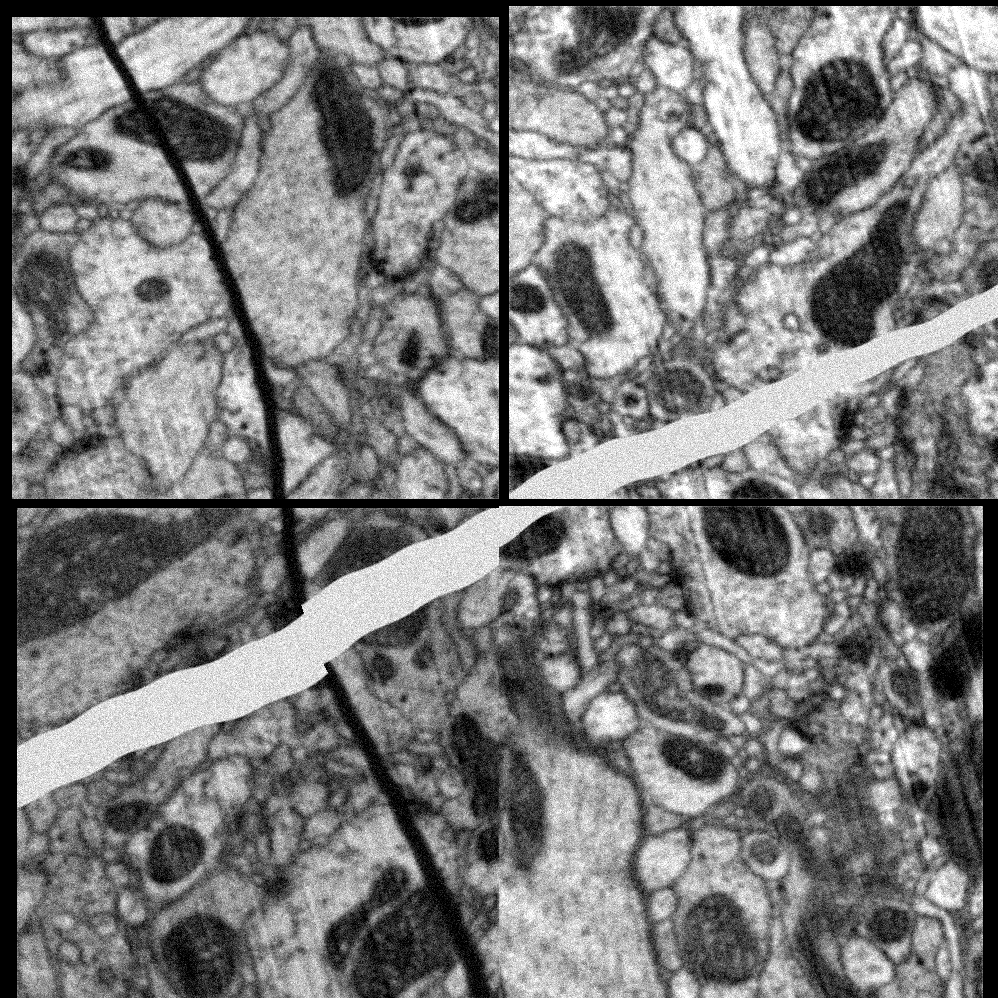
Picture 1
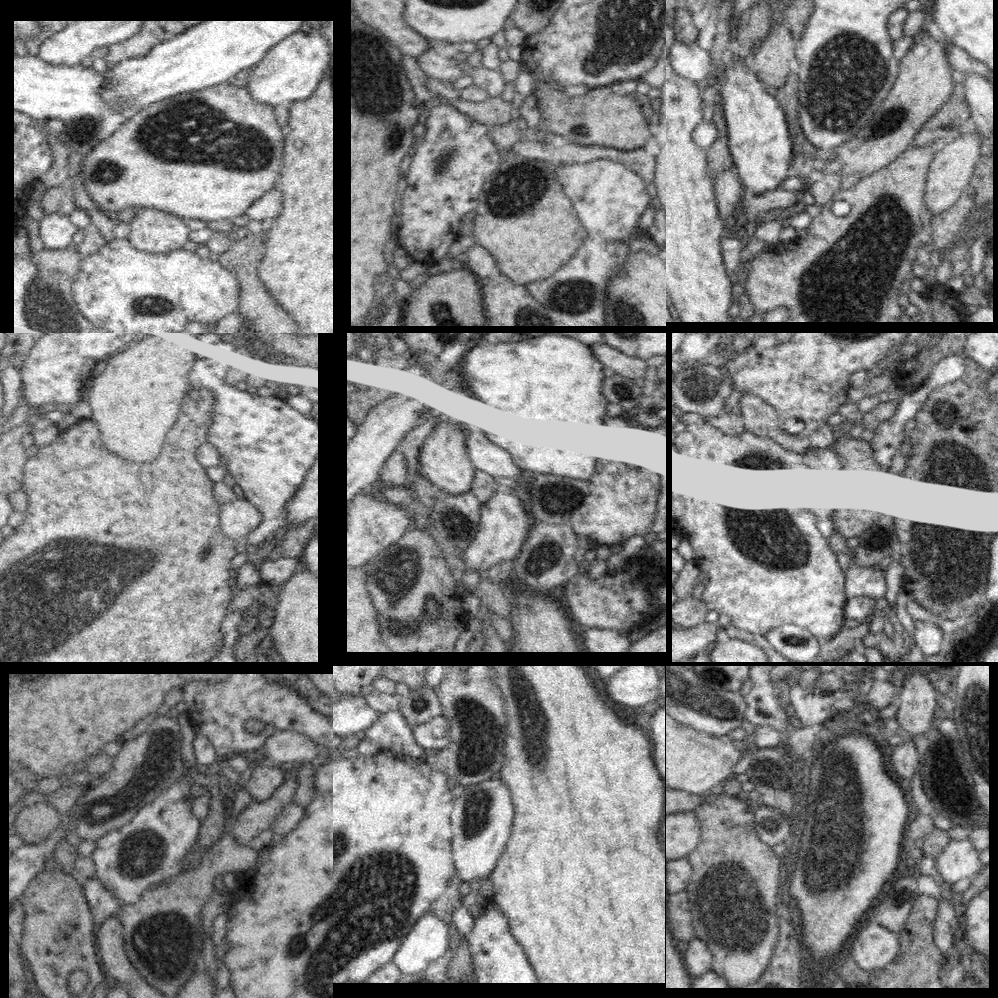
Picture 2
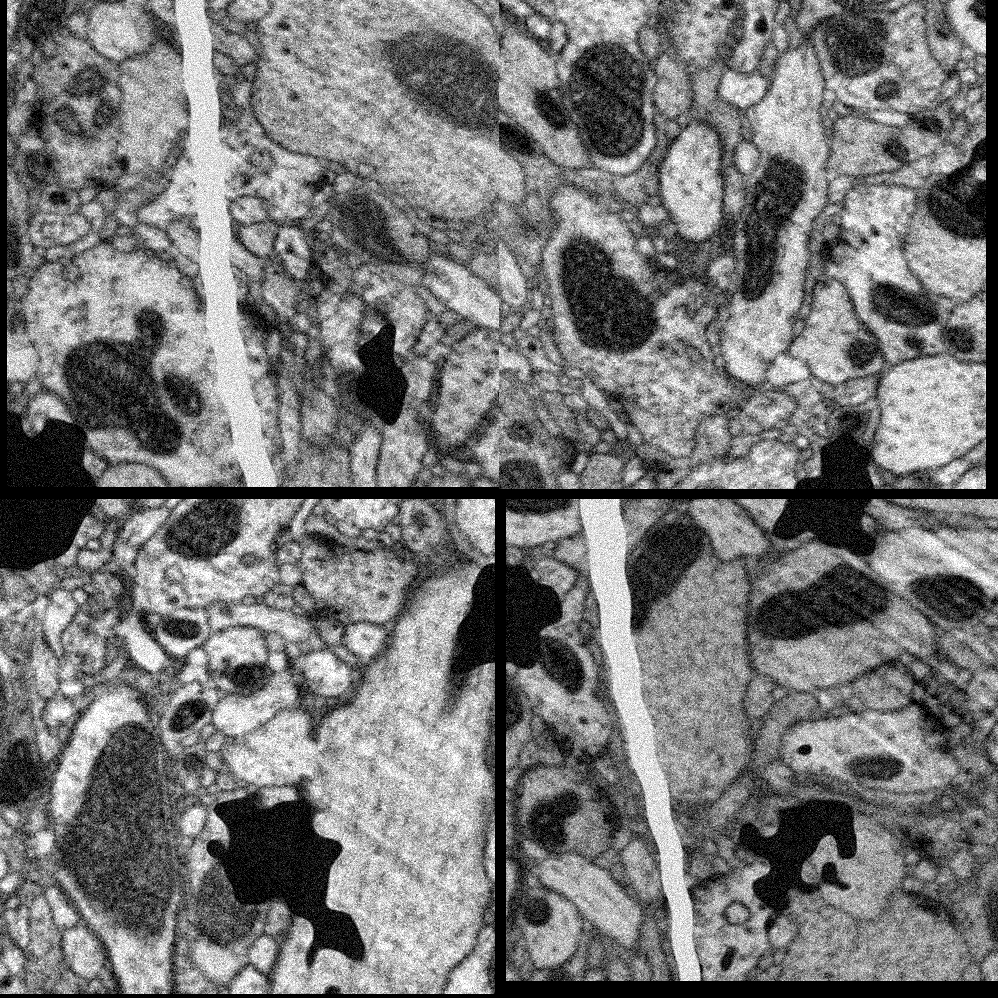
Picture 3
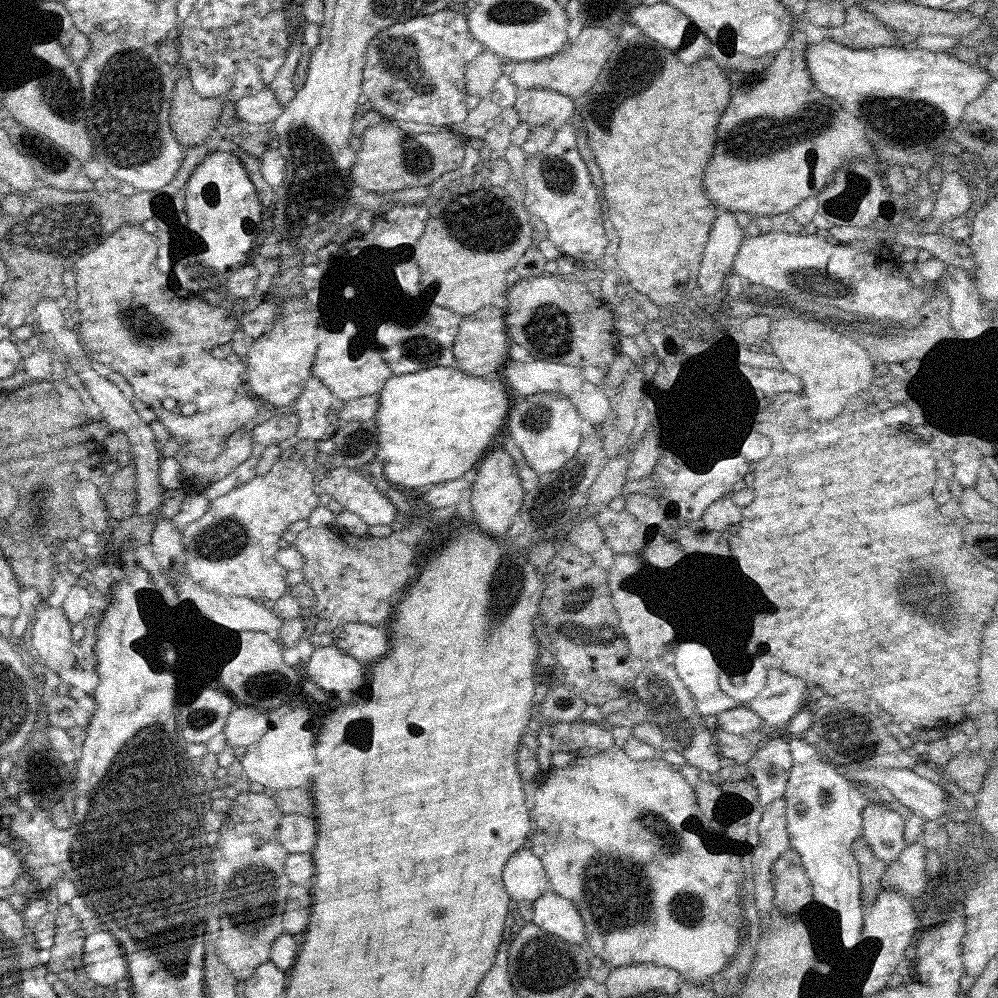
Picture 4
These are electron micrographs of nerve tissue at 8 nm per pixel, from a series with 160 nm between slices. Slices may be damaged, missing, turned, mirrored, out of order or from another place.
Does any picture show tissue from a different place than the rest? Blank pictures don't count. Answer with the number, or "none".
none

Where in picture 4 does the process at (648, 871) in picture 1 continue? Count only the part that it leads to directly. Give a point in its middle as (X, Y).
(298, 833)

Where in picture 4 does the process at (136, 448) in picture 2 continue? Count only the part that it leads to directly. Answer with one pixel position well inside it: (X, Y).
(832, 368)

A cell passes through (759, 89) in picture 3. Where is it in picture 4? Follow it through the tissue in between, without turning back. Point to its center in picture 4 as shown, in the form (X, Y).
(262, 108)

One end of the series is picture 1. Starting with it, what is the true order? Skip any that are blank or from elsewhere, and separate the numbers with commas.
1, 2, 3, 4

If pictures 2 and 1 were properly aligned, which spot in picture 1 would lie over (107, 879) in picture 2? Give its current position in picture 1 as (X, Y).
(138, 875)

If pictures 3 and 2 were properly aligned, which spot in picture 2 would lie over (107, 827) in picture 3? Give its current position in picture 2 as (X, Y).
(855, 830)

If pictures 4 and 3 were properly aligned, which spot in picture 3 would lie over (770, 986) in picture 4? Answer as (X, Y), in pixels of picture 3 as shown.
(290, 473)

